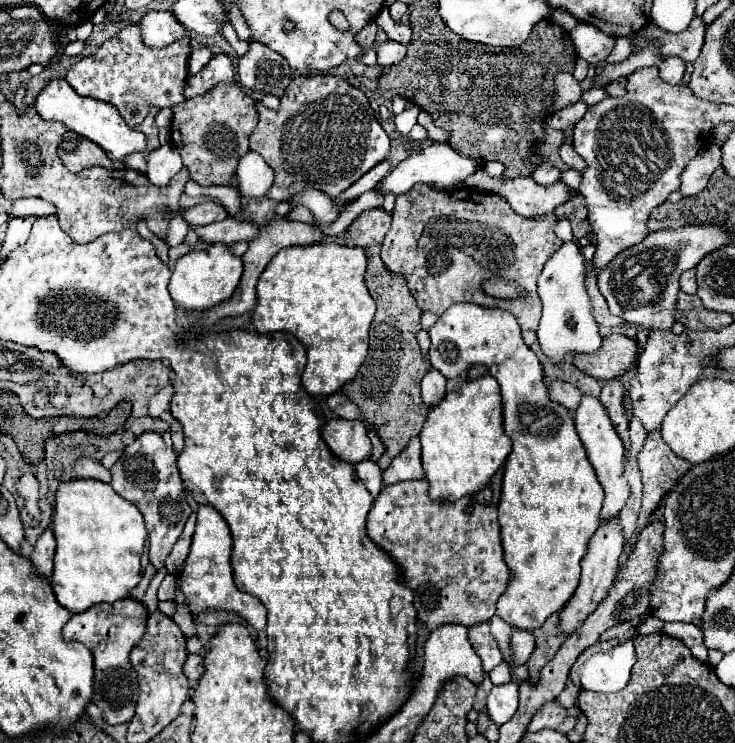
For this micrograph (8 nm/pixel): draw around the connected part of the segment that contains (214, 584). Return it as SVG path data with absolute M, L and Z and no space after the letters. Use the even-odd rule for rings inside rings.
M199 505L191 549L183 563L183 569L179 573L181 591L183 591L185 601L193 615L197 615L201 611L219 611L219 609L233 611L233 613L241 615L257 631L261 631L261 629L265 629L265 623L267 623L267 611L259 599L255 599L253 595L241 593L235 587L233 567L231 567L231 551L233 551L233 539L231 539L225 519L211 505Z

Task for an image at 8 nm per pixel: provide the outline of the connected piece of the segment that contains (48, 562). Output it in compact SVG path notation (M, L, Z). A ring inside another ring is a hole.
M47 529L41 533L41 537L35 543L31 561L37 567L37 573L43 577L49 577L53 571L53 553L55 553L55 537L53 531Z

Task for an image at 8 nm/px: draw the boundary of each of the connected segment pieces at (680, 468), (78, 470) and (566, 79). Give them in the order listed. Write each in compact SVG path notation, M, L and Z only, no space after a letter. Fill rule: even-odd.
M655 433L655 435L649 435L641 453L639 453L639 469L641 469L641 481L643 481L643 503L641 503L641 511L639 511L639 519L637 519L637 529L635 533L631 535L629 539L629 547L637 543L637 535L647 527L651 515L655 513L655 509L661 505L663 497L669 493L669 489L679 481L679 477L683 477L693 465L687 461L687 459L681 459L677 457L669 445L661 439L661 433Z
M79 459L79 463L75 463L75 477L79 477L79 479L97 479L97 481L103 481L103 483L111 481L109 469L105 469L101 463L89 461L89 459Z
M559 73L555 77L555 91L557 91L557 105L553 107L553 111L579 101L583 89L579 87L579 81L575 81L571 73Z

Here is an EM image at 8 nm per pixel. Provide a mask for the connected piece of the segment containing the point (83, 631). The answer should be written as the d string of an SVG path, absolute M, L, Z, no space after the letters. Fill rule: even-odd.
M123 599L113 605L103 603L99 607L91 607L91 611L73 613L67 625L63 627L65 641L79 641L87 645L87 649L93 653L93 661L95 661L93 703L103 711L105 721L111 725L129 723L133 719L139 687L137 687L137 675L129 663L129 653L145 637L147 617L149 613L143 603L135 599Z

